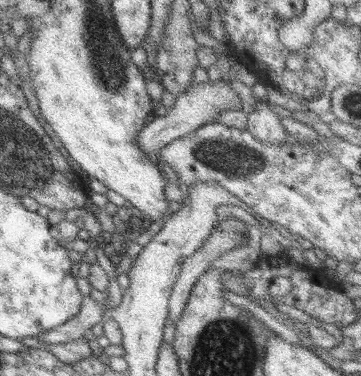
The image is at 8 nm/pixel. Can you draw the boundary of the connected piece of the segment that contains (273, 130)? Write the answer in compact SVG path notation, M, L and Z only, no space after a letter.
M256 101L254 111L246 115L246 126L244 131L260 143L280 145L280 143L294 143L297 140L287 134L278 116L270 111L268 101Z

